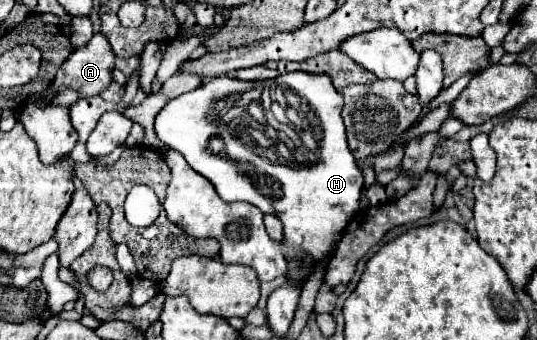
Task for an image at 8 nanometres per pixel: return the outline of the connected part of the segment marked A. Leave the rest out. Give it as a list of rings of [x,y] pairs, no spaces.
[[[99,32],[93,34],[91,44],[75,48],[67,60],[59,66],[51,88],[55,92],[63,88],[73,88],[81,98],[101,94],[113,80],[111,72],[115,70],[115,54],[107,38]]]

